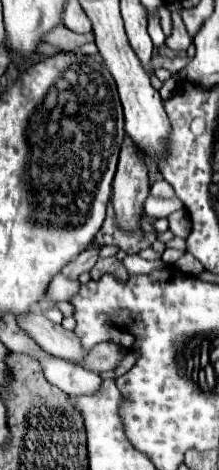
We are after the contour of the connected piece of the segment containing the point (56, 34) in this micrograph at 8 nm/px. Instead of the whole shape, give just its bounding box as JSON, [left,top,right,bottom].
[43,25,93,51]

